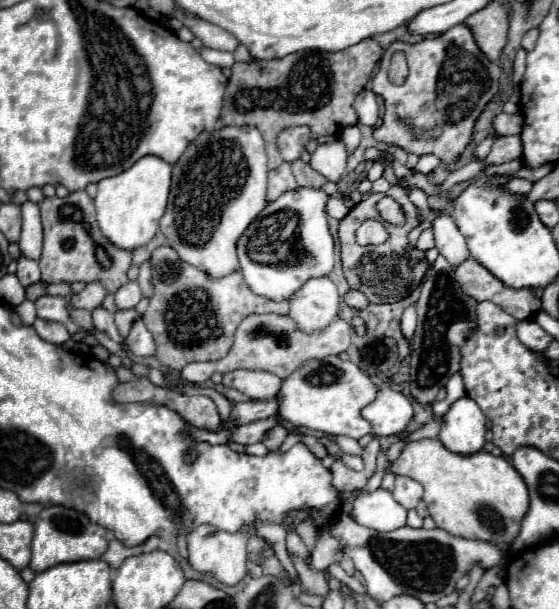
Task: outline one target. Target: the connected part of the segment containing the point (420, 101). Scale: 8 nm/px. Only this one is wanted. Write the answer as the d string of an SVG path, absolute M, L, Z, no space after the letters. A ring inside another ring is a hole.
M465 24L453 26L445 34L435 38L425 38L423 42L417 44L393 42L385 50L383 60L379 64L379 72L371 80L371 90L383 96L385 100L383 124L373 130L375 140L401 146L405 152L417 156L435 154L443 162L455 162L471 138L477 116L481 114L485 104L497 94L499 74L501 68L495 62L487 60L487 56L479 50L471 30ZM395 52L403 52L409 66L407 80L401 86L395 86L387 80L389 62ZM401 118L411 120L411 124L419 128L441 126L443 134L435 140L419 140L403 126Z

